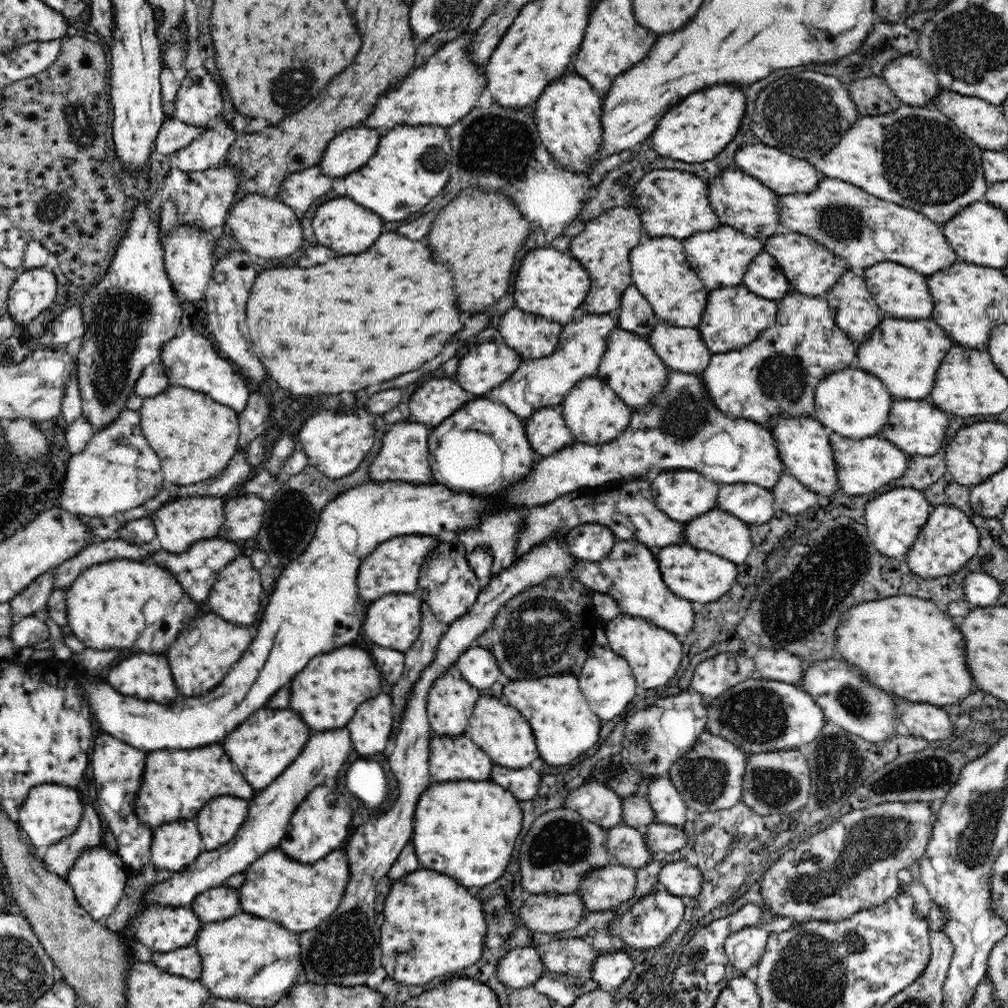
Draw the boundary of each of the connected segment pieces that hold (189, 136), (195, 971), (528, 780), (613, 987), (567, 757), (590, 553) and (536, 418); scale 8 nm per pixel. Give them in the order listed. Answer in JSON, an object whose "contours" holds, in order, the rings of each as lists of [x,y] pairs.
{"contours":[[[[166,118],[156,134],[153,148],[160,154],[172,154],[196,140],[200,134],[201,128],[190,126],[178,119]]],[[[194,944],[163,953],[152,951],[151,959],[151,963],[165,973],[192,980],[200,979],[200,954],[196,954]]],[[[496,766],[496,768],[492,768],[490,776],[496,784],[510,790],[518,800],[528,801],[538,794],[542,774],[532,767],[526,767],[524,770],[512,770]]],[[[614,950],[597,956],[594,961],[590,970],[599,988],[605,991],[616,991],[620,988],[623,992],[626,980],[634,968],[628,953]]],[[[572,674],[544,676],[536,680],[516,680],[504,686],[504,698],[510,706],[520,710],[536,734],[539,756],[550,766],[572,764],[578,756],[588,752],[598,742],[600,720],[590,710],[587,698],[580,692],[579,680]]],[[[594,523],[580,524],[566,534],[570,554],[585,562],[597,562],[604,558],[617,540],[607,526]]],[[[559,408],[537,410],[523,422],[528,444],[541,458],[556,454],[576,441]]]]}

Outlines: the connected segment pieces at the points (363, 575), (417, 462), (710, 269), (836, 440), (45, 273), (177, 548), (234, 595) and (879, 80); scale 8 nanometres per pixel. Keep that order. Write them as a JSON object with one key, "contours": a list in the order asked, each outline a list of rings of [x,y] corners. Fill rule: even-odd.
{"contours":[[[[402,535],[380,543],[360,564],[356,586],[360,600],[369,604],[386,594],[416,594],[420,568],[440,541],[432,535]]],[[[398,422],[382,438],[382,448],[376,458],[372,459],[369,480],[372,483],[408,482],[430,484],[436,482],[430,466],[428,438],[432,428],[424,423]]],[[[721,225],[716,230],[696,232],[690,238],[685,238],[683,245],[690,266],[710,291],[720,287],[742,285],[749,264],[760,254],[760,248],[764,248],[760,239],[726,225]]],[[[830,432],[829,441],[833,451],[834,461],[836,461],[836,474],[838,474],[836,481],[840,482],[840,484],[837,485],[840,486],[842,492],[846,492],[846,494],[868,494],[868,492],[874,492],[874,490],[890,484],[892,480],[902,478],[906,472],[911,472],[912,468],[908,470],[908,464],[914,464],[906,458],[907,454],[896,448],[892,442],[882,440],[882,438],[876,438],[876,436],[872,436],[872,438],[862,438],[862,440],[854,440]]],[[[44,266],[20,271],[12,283],[7,300],[7,312],[17,326],[26,326],[42,314],[57,295],[57,278]]],[[[210,495],[184,496],[164,502],[156,512],[150,514],[157,532],[158,547],[172,554],[180,554],[198,540],[218,537],[220,528],[224,526],[224,502],[223,497]]],[[[239,555],[233,562],[224,566],[208,594],[208,606],[228,622],[250,626],[260,612],[260,598],[263,597],[261,574],[253,567],[249,557]]],[[[882,77],[858,78],[846,86],[860,115],[888,114],[903,105]]]]}

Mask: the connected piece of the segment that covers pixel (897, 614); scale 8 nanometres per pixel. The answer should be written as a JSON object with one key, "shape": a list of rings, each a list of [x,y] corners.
{"shape":[[[908,595],[880,602],[864,598],[864,604],[844,614],[836,640],[838,654],[858,666],[870,682],[912,703],[952,706],[972,694],[972,674],[964,666],[964,638],[952,618],[931,600]]]}

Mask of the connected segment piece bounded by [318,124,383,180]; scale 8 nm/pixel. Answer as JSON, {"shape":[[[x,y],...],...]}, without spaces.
{"shape":[[[360,124],[339,132],[325,147],[321,155],[320,172],[324,176],[344,178],[354,173],[372,158],[383,131],[368,129]]]}

